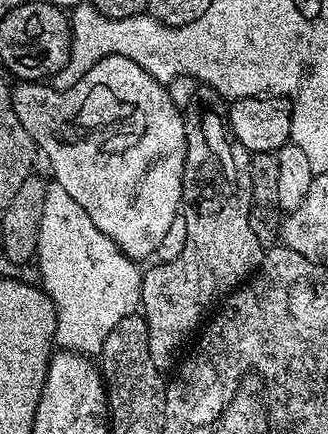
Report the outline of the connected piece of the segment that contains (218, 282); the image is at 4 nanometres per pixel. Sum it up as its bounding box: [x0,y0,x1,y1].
[139,85,263,373]

